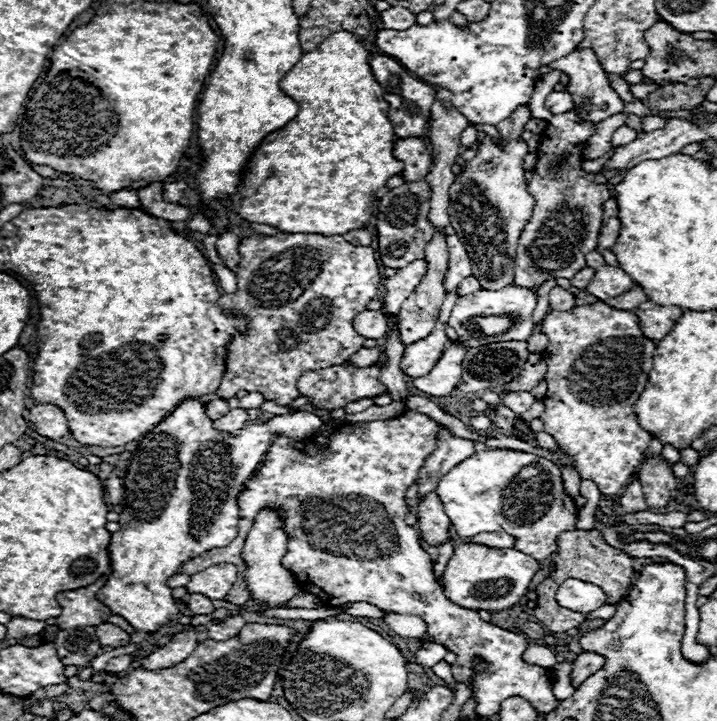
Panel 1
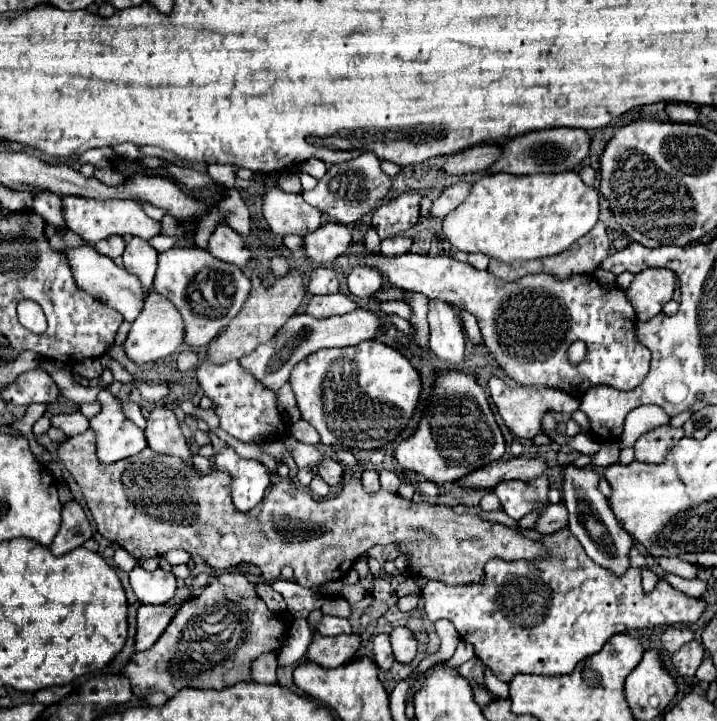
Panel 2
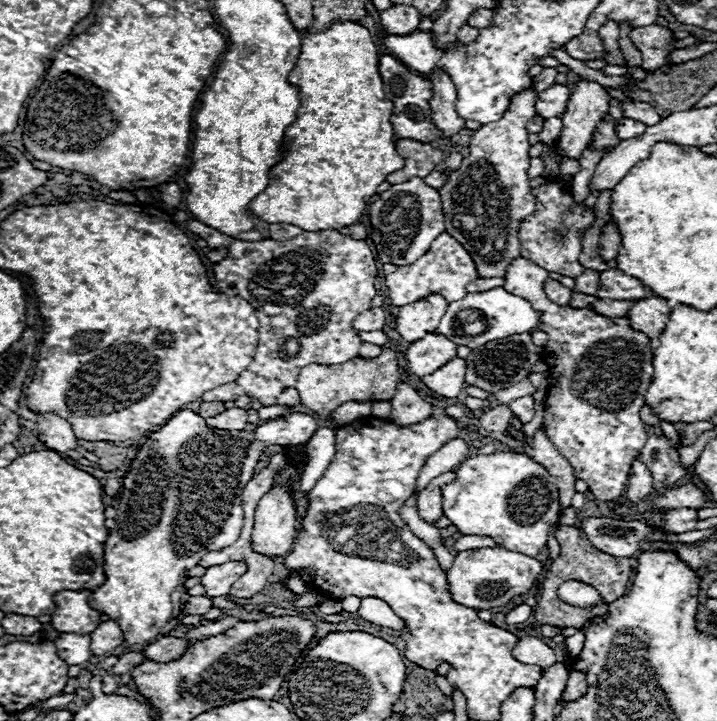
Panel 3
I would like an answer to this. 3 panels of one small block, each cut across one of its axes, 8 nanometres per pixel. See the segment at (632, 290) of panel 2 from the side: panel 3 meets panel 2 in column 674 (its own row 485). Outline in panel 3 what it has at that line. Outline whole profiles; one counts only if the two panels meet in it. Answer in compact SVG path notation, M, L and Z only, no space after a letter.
M284 480L280 486L274 486L256 508L254 530L252 530L252 548L258 554L268 558L286 556L296 538L296 510L288 494L290 480Z

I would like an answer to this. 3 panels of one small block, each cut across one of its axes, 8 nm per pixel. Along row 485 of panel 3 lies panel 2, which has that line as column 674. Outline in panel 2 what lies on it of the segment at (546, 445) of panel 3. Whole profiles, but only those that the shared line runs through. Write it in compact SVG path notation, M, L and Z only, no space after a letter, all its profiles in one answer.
M658 558L658 564L662 566L662 570L676 574L676 576L682 576L682 578L688 578L688 580L696 578L696 572L698 572L696 566L684 562L680 558Z

